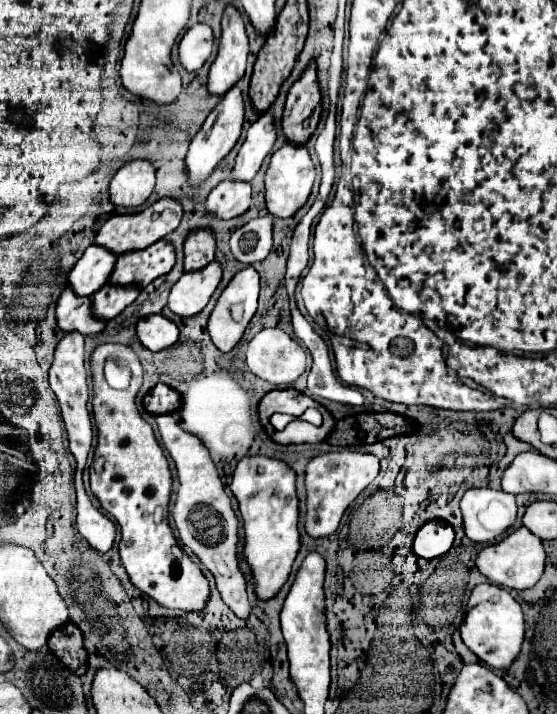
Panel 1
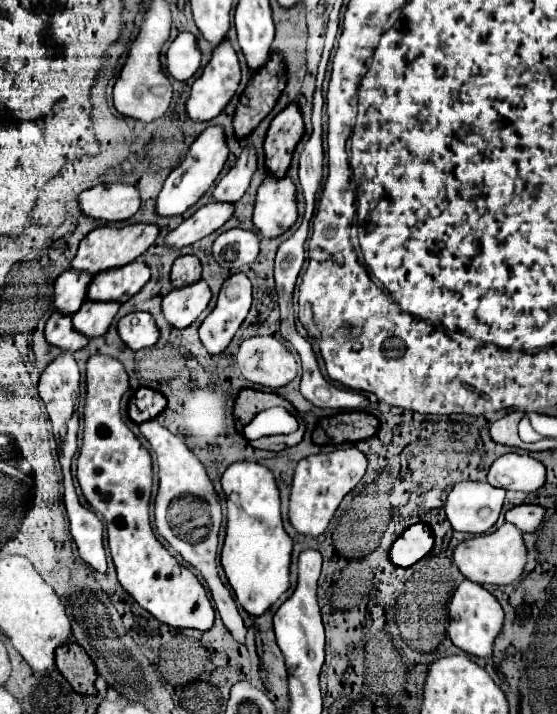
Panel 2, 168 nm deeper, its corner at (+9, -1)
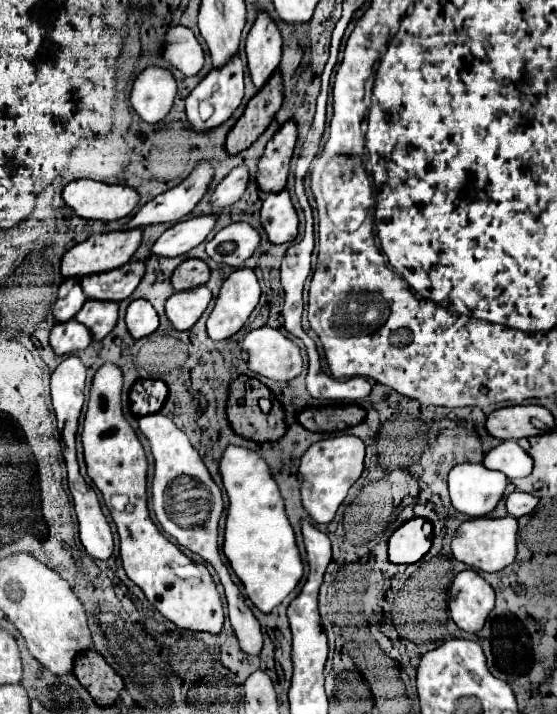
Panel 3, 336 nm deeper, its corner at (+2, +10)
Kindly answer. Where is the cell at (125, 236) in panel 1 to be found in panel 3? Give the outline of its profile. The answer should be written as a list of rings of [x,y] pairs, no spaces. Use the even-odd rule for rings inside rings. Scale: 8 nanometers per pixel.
[[[137,229],[91,235],[63,255],[61,275],[63,279],[81,279],[85,275],[117,269],[129,263],[139,243],[141,231]]]

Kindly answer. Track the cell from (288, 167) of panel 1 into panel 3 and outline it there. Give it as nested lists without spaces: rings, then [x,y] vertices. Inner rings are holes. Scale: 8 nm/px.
[[[287,189],[267,195],[261,207],[261,225],[267,233],[269,243],[273,245],[289,243],[297,237],[299,221]]]

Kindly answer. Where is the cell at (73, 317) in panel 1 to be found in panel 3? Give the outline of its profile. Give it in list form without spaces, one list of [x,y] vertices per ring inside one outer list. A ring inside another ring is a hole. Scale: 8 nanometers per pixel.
[[[75,319],[67,323],[57,323],[49,335],[49,345],[59,357],[67,357],[77,351],[83,351],[91,341],[93,339],[89,337],[89,329],[85,329]]]

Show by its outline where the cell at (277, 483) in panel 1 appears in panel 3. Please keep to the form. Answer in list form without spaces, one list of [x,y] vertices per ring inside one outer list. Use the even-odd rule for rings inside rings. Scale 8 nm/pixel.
[[[237,445],[225,449],[219,461],[219,473],[229,497],[223,553],[253,605],[261,613],[271,613],[303,577],[303,563],[295,533],[285,515],[279,487],[271,477],[267,463],[255,451]]]

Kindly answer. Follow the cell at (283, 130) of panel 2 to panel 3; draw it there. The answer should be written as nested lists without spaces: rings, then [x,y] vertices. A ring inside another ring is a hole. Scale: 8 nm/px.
[[[287,121],[267,143],[255,175],[255,183],[261,191],[279,193],[285,189],[295,141],[297,141],[297,125],[293,121]]]

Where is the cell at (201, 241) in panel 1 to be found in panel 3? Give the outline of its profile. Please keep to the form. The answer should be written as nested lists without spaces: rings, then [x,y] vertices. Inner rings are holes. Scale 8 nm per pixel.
[[[187,259],[183,261],[171,277],[171,285],[175,291],[187,291],[195,289],[199,285],[205,285],[209,281],[209,267],[201,259]]]

